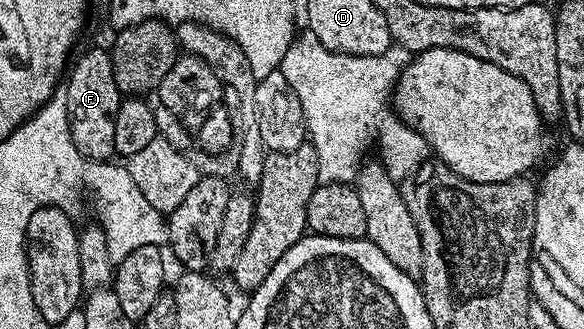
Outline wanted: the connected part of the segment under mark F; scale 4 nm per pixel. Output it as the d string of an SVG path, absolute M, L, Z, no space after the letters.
M105 48L90 49L76 61L68 73L70 82L64 85L72 143L76 143L80 155L87 161L106 163L115 156L116 111L122 105L124 94L116 87L116 75L112 75L112 59Z

